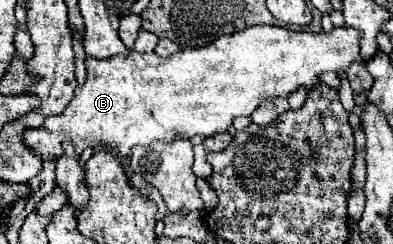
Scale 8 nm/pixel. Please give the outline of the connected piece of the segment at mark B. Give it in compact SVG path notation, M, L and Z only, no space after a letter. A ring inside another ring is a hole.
M264 24L250 26L250 28L240 30L240 32L234 32L234 34L220 36L210 46L204 46L204 48L198 48L198 50L180 50L180 52L168 56L168 58L160 58L156 54L140 54L140 52L130 52L126 58L124 56L112 56L112 58L104 58L104 60L86 56L86 60L84 60L84 64L86 64L86 82L84 82L84 86L78 86L76 88L74 98L70 100L70 104L64 108L62 114L48 116L46 118L46 124L42 124L40 128L28 128L28 130L24 130L22 132L22 142L34 154L38 154L46 162L46 160L58 160L62 156L62 144L64 142L70 142L76 148L76 156L80 156L86 148L100 148L100 150L110 150L116 156L130 156L130 150L134 146L138 146L138 144L150 146L156 140L160 140L160 142L172 142L176 138L192 138L196 134L200 134L200 136L214 136L218 132L226 132L226 128L232 126L232 120L236 116L250 116L262 100L286 98L298 86L312 88L312 86L320 84L320 80L318 80L318 74L320 72L326 72L326 70L340 72L340 70L346 70L352 62L362 62L362 58L358 54L358 32L354 28L348 28L346 26L346 28L334 28L330 34L324 34L324 32L314 34L314 32L302 32L302 30L288 30L288 28L280 28L280 26L264 26Z

